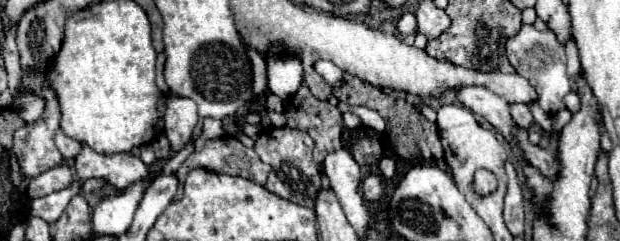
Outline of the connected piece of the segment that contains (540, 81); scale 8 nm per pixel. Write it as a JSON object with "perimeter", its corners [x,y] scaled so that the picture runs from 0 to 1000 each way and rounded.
{"perimeter":[[[844,100],[837,141],[827,149],[827,166],[818,166],[815,199],[818,199],[818,241],[827,266],[827,282],[834,290],[834,307],[850,324],[860,349],[860,365],[866,365],[869,440],[885,481],[908,456],[911,448],[908,407],[921,382],[921,340],[918,340],[915,299],[911,299],[911,199],[898,174],[892,133],[889,124],[869,133],[860,108]]]}

